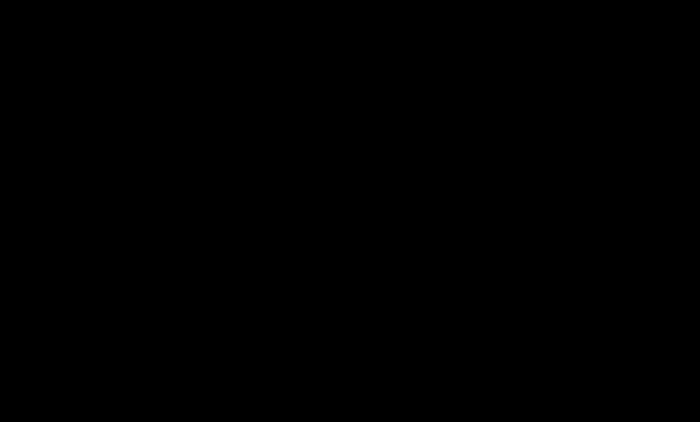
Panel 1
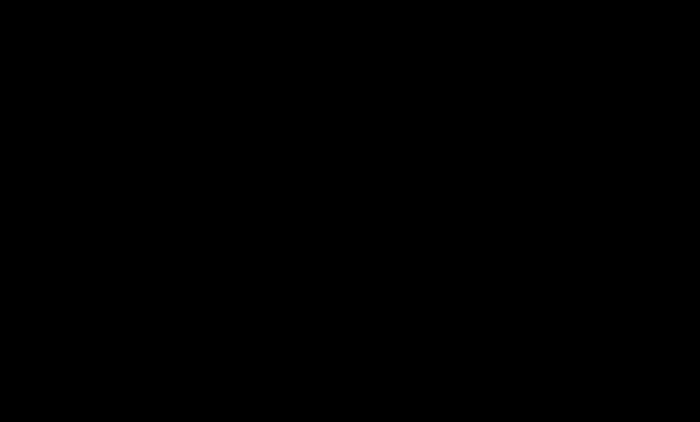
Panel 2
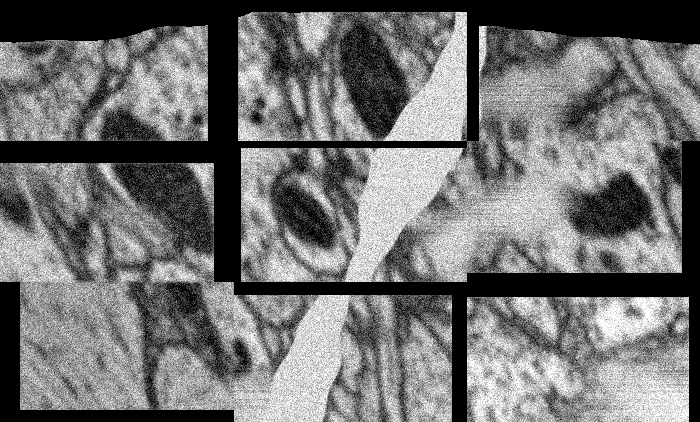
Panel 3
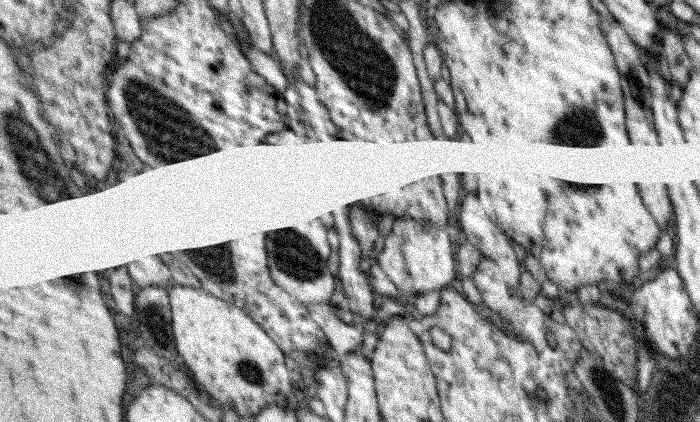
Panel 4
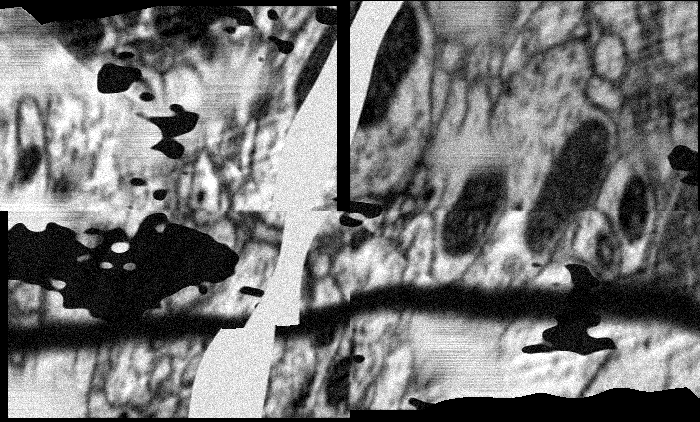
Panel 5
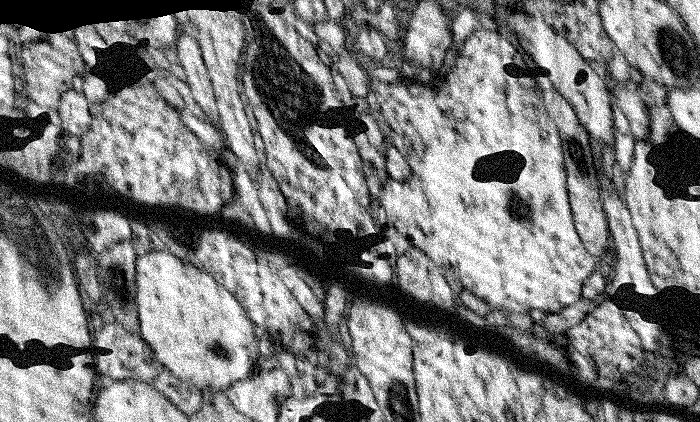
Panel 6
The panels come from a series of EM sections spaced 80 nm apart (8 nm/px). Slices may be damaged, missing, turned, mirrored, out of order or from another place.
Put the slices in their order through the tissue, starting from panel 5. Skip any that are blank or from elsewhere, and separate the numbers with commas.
5, 6, 4, 3

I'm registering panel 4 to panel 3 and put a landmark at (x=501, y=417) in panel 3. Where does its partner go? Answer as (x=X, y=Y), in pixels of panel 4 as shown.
(x=476, y=414)

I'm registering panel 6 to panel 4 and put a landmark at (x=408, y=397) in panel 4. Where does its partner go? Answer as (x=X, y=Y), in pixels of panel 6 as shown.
(x=386, y=368)

